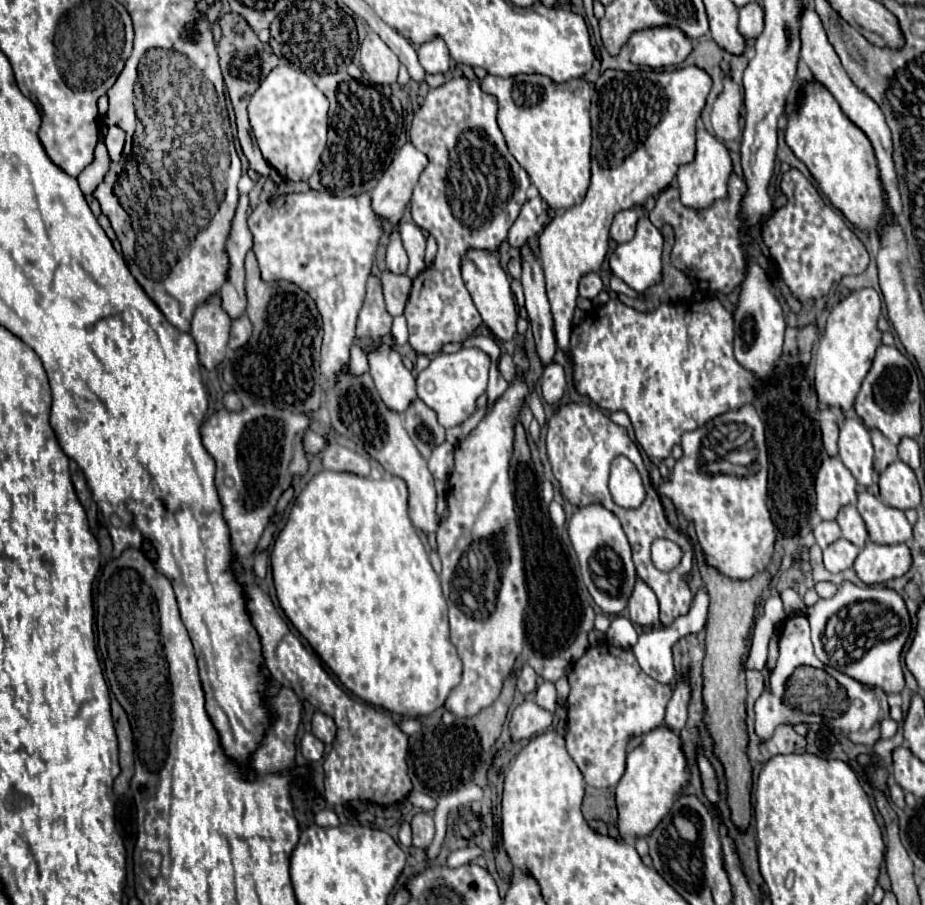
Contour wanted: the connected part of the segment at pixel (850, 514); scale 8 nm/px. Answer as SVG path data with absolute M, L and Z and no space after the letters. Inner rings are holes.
M847 504L847 506L843 506L839 510L837 524L841 526L843 538L847 538L849 542L853 542L859 548L865 546L865 542L867 542L867 528L865 528L863 518L859 516L855 504Z

